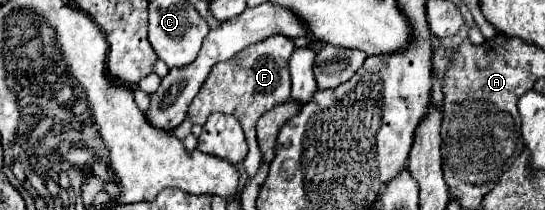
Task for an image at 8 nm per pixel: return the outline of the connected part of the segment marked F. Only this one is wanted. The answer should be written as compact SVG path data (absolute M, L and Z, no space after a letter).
M271 35L255 45L249 45L247 49L239 51L235 57L227 59L225 63L215 63L205 85L193 99L193 105L189 107L187 115L193 125L205 125L205 121L211 113L227 113L227 115L233 115L235 119L239 119L247 145L249 145L249 153L243 161L247 179L253 179L261 167L261 153L259 153L257 139L255 139L257 119L265 111L281 105L283 101L289 101L289 97L291 97L291 77L289 77L287 63L289 63L293 49L295 49L295 45L289 37Z

